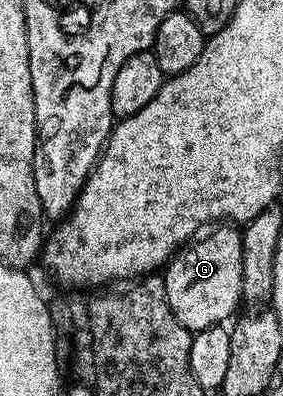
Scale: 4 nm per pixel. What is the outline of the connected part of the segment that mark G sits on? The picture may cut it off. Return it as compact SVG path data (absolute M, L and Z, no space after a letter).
M218 226L210 231L214 230L215 232L208 233L203 240L195 239L193 242L187 243L164 268L166 301L170 304L172 314L184 327L190 329L191 333L225 325L227 323L225 320L242 304L241 231L234 226Z

